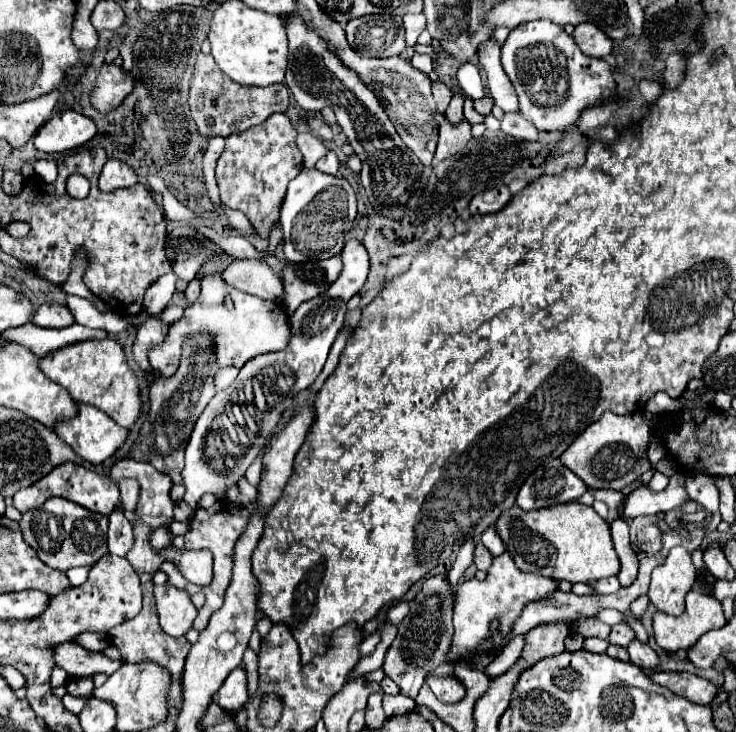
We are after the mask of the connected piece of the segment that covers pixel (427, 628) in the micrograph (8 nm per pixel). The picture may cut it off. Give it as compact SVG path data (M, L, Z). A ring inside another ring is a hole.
M445 574L425 580L423 590L415 596L415 602L411 604L407 618L403 618L403 622L399 624L397 638L393 640L393 644L385 654L383 672L395 684L399 684L401 694L415 698L417 690L425 682L427 672L435 670L441 664L453 664L449 660L449 648L453 638L451 614L453 614L453 596L449 584L445 582Z

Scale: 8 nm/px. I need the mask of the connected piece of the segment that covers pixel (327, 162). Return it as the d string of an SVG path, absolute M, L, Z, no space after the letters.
M329 152L327 156L323 156L317 164L315 164L315 168L317 170L321 170L321 172L325 172L325 174L337 174L339 172L339 158L337 158L337 154L335 152Z

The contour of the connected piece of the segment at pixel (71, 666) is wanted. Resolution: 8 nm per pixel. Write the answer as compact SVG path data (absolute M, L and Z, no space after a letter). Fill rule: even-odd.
M75 642L59 644L57 648L53 648L53 660L57 660L57 666L73 678L93 676L97 672L105 672L111 676L121 668L121 662L109 660L101 652L85 650Z

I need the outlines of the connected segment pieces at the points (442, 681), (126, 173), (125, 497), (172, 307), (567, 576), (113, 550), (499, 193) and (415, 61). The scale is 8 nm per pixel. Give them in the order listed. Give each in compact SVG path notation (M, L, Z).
M445 676L445 678L429 677L426 682L437 696L439 702L459 702L465 696L465 688L461 682L457 682L457 678L453 676Z
M109 158L103 166L103 172L99 176L99 188L103 192L111 192L117 188L131 188L133 184L137 184L139 178L137 174L121 160Z
M129 478L129 480L117 480L117 488L121 492L123 510L135 512L137 500L139 500L139 484L137 484L137 480L133 480L133 478Z
M169 304L165 310L163 310L163 314L161 314L161 320L165 322L165 324L173 324L175 320L179 320L183 316L183 308L181 306L177 306L177 304Z
M569 502L569 504L557 504L553 508L539 508L537 512L521 512L521 508L513 506L497 518L495 530L497 536L503 540L507 552L513 556L517 568L521 568L521 572L539 574L553 580L567 580L571 584L575 582L591 584L619 572L619 558L611 542L609 524L591 506Z
M113 510L109 516L109 534L107 534L107 548L113 556L125 556L133 546L133 526L123 516L121 510Z
M495 186L477 194L469 204L469 214L493 214L499 212L511 200L507 186Z
M415 54L415 56L411 58L411 64L413 64L417 70L425 72L425 74L429 74L429 72L433 70L433 62L431 62L431 58L425 56L425 54Z

